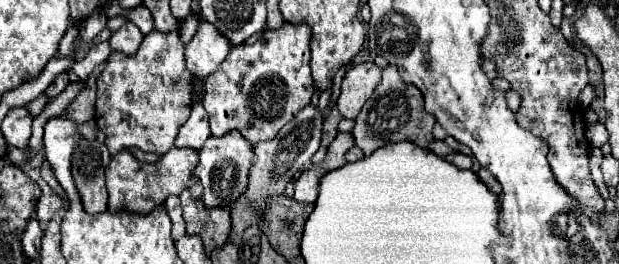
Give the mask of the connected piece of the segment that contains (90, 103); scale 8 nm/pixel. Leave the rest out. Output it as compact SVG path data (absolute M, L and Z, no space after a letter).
M98 65L87 79L87 87L79 93L76 99L62 114L76 123L84 123L95 117L96 79L106 65Z

